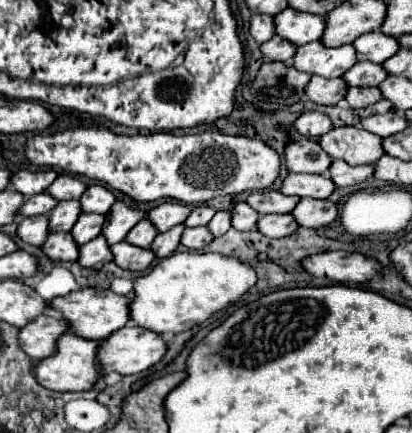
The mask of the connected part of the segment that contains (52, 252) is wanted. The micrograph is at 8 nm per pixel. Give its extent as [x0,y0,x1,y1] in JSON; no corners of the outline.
[40,233,78,261]

